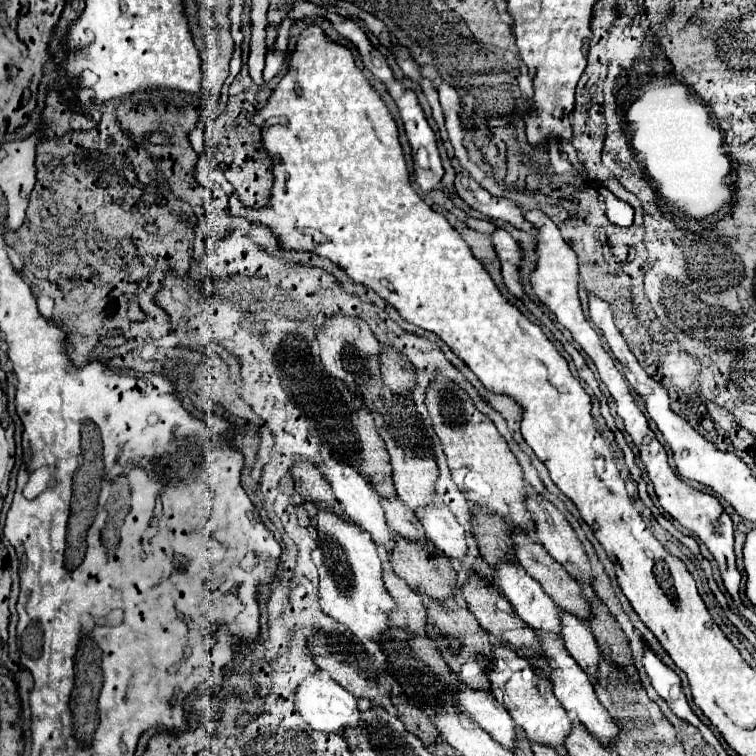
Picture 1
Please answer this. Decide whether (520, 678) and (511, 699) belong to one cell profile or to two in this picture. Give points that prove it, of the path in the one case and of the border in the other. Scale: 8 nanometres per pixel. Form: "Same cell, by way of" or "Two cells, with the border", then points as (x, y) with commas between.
Same cell, by way of (509, 687)

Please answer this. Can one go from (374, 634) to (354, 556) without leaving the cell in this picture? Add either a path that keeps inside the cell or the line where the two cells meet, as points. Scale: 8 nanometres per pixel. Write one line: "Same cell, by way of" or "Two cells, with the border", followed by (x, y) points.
Same cell, by way of (363, 623), (361, 595)

